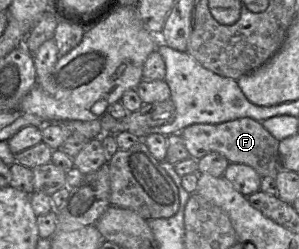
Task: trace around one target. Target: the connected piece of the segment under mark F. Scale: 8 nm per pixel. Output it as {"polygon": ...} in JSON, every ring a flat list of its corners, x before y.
{"polygon":[[244,117,218,124,193,124,184,128,180,135,190,156,195,160,216,152,223,155,230,163,252,167,261,177,276,178,278,172,282,170,279,141,259,121,252,118]]}

